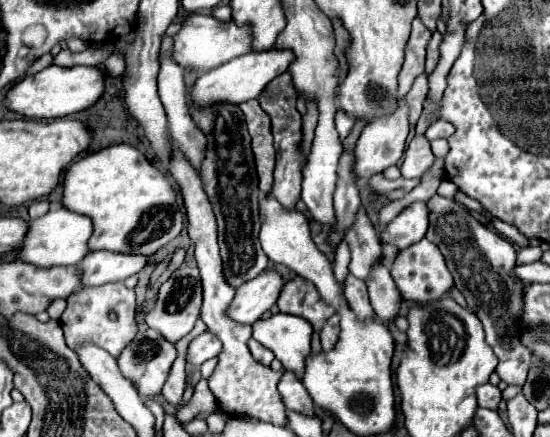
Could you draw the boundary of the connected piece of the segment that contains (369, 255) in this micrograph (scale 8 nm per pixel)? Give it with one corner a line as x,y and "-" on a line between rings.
360,207
356,211
356,219
352,223
352,227
348,227
344,231
344,241
350,247
350,273
354,277
366,279
372,265
382,259
382,251
380,251
380,243
378,243
378,233
374,229
374,225
370,223
366,209

